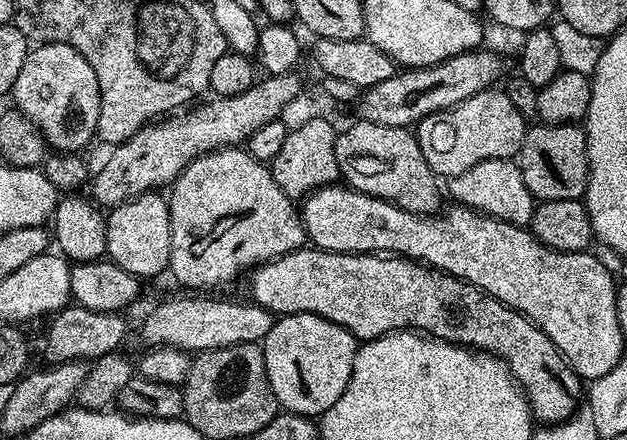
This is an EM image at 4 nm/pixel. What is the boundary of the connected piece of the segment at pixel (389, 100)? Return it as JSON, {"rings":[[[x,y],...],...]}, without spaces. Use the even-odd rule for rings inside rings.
{"rings":[[[485,50],[465,51],[430,67],[394,70],[387,81],[379,81],[379,85],[371,85],[360,92],[355,102],[356,118],[363,123],[412,128],[422,119],[475,97],[475,93],[490,90],[502,82],[505,63],[495,52]]]}

